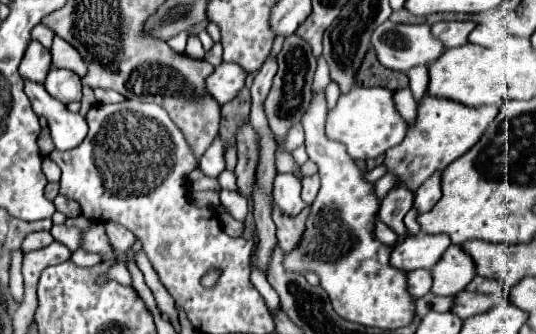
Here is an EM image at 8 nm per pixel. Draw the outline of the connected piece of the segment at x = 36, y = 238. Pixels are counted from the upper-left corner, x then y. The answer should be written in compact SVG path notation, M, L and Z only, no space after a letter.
M32 232L24 238L22 250L40 250L40 248L46 248L52 242L54 242L54 238L52 238L50 232Z

